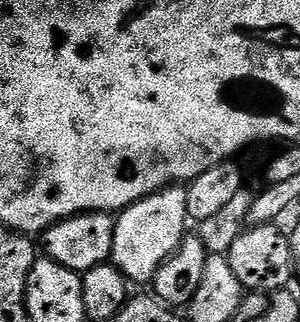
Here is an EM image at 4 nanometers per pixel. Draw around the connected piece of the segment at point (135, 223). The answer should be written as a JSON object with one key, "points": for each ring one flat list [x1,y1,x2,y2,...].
{"points":[[172,185,164,187,162,191,155,191,149,197,118,212,110,262,132,284,150,284,163,262,183,244,188,234,187,226,186,190,182,186]]}

